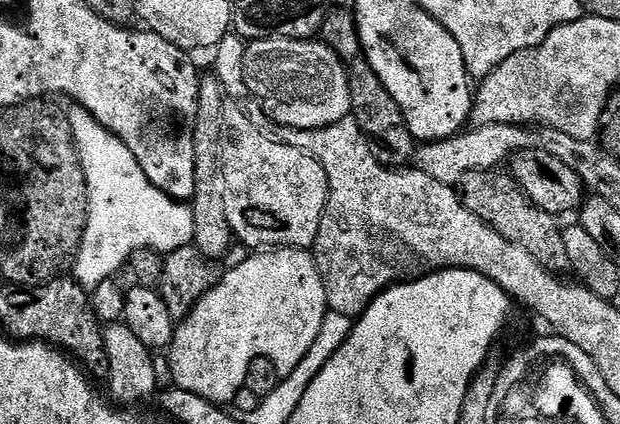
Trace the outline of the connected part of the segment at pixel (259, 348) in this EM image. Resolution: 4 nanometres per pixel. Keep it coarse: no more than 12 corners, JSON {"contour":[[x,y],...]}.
{"contour":[[261,249],[174,334],[173,379],[218,405],[265,355],[291,372],[329,311],[317,259]]}

